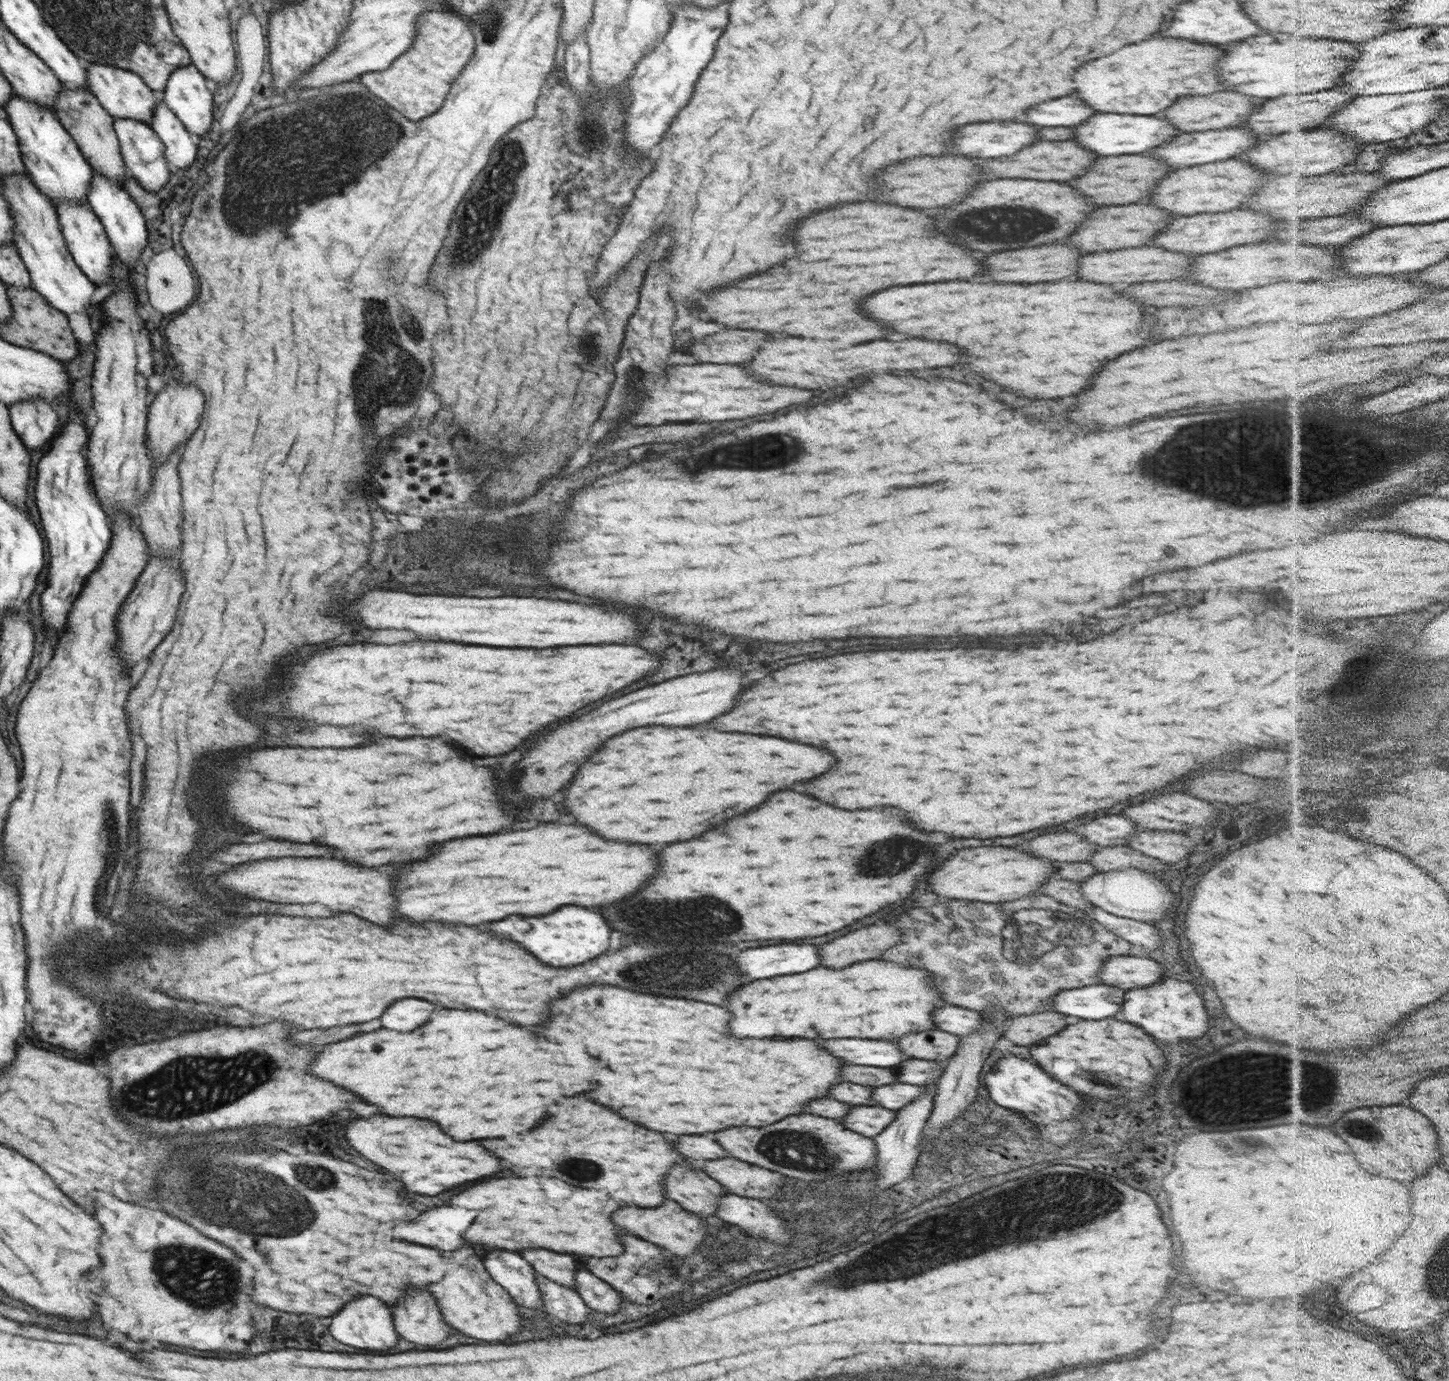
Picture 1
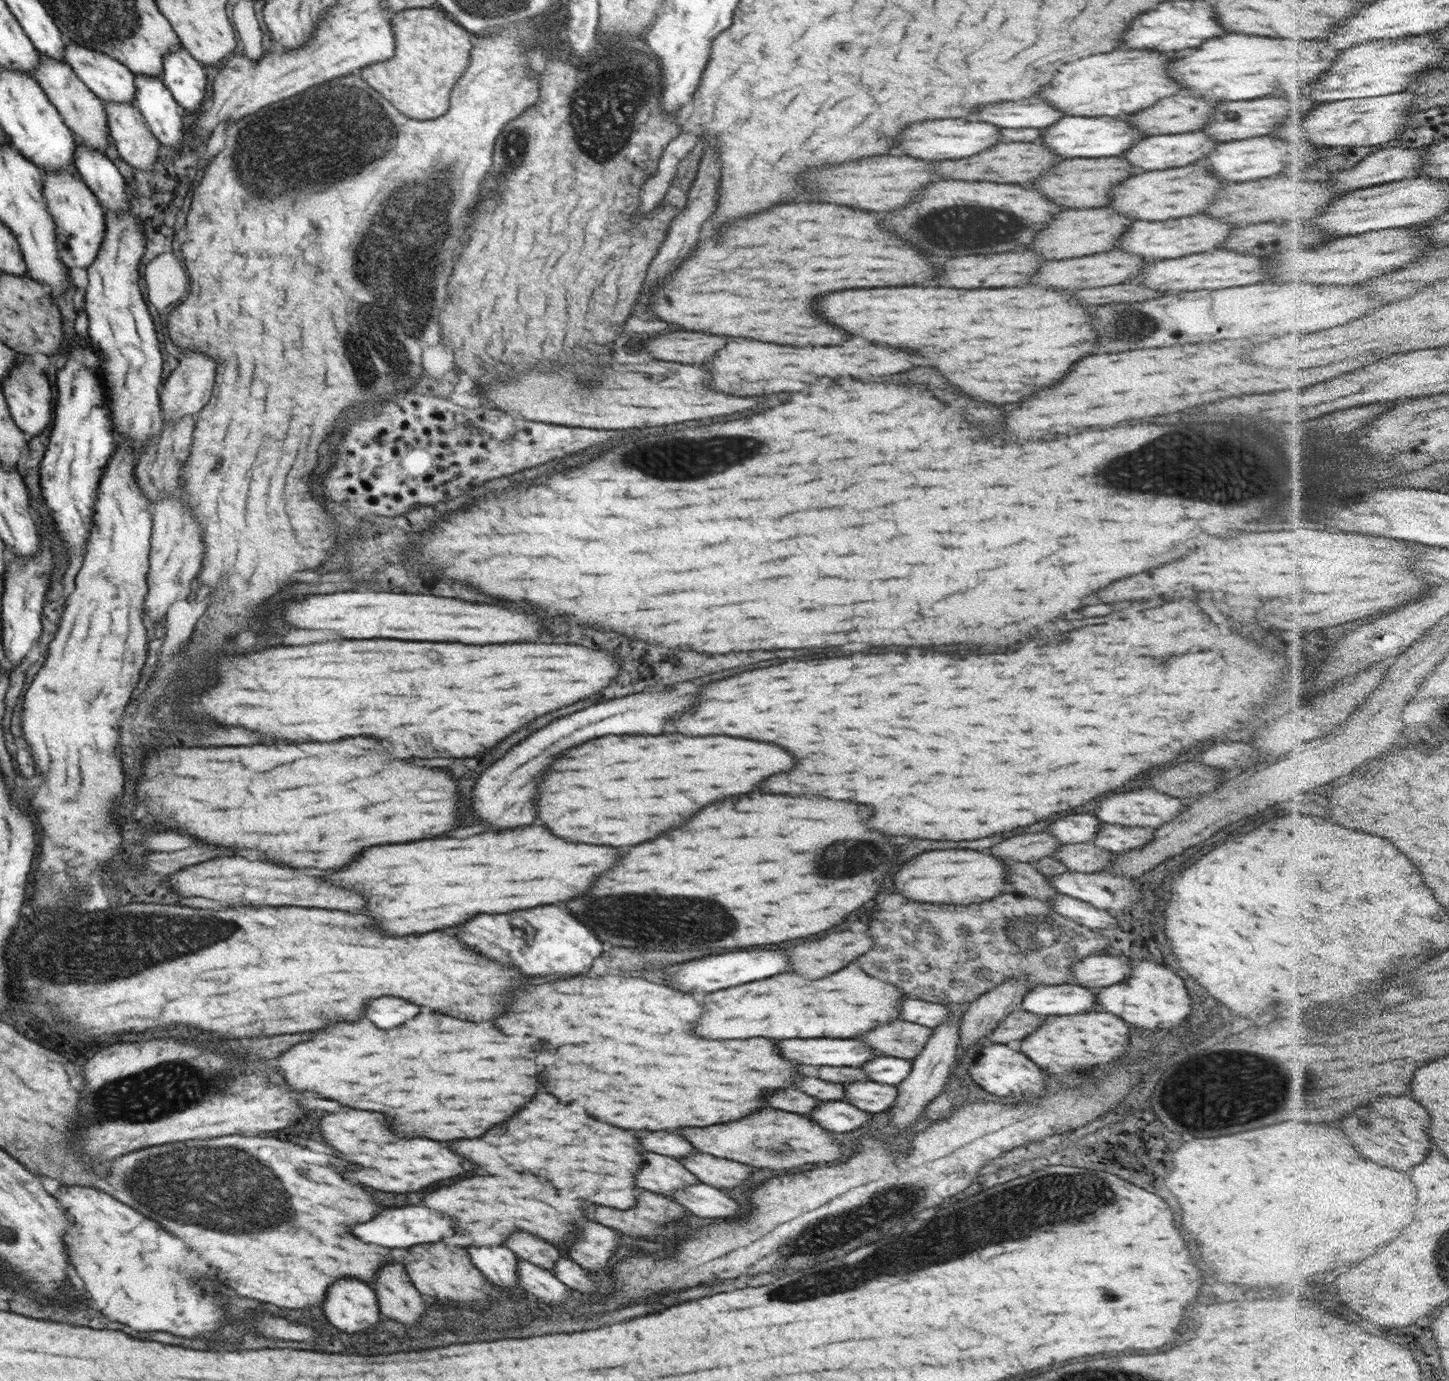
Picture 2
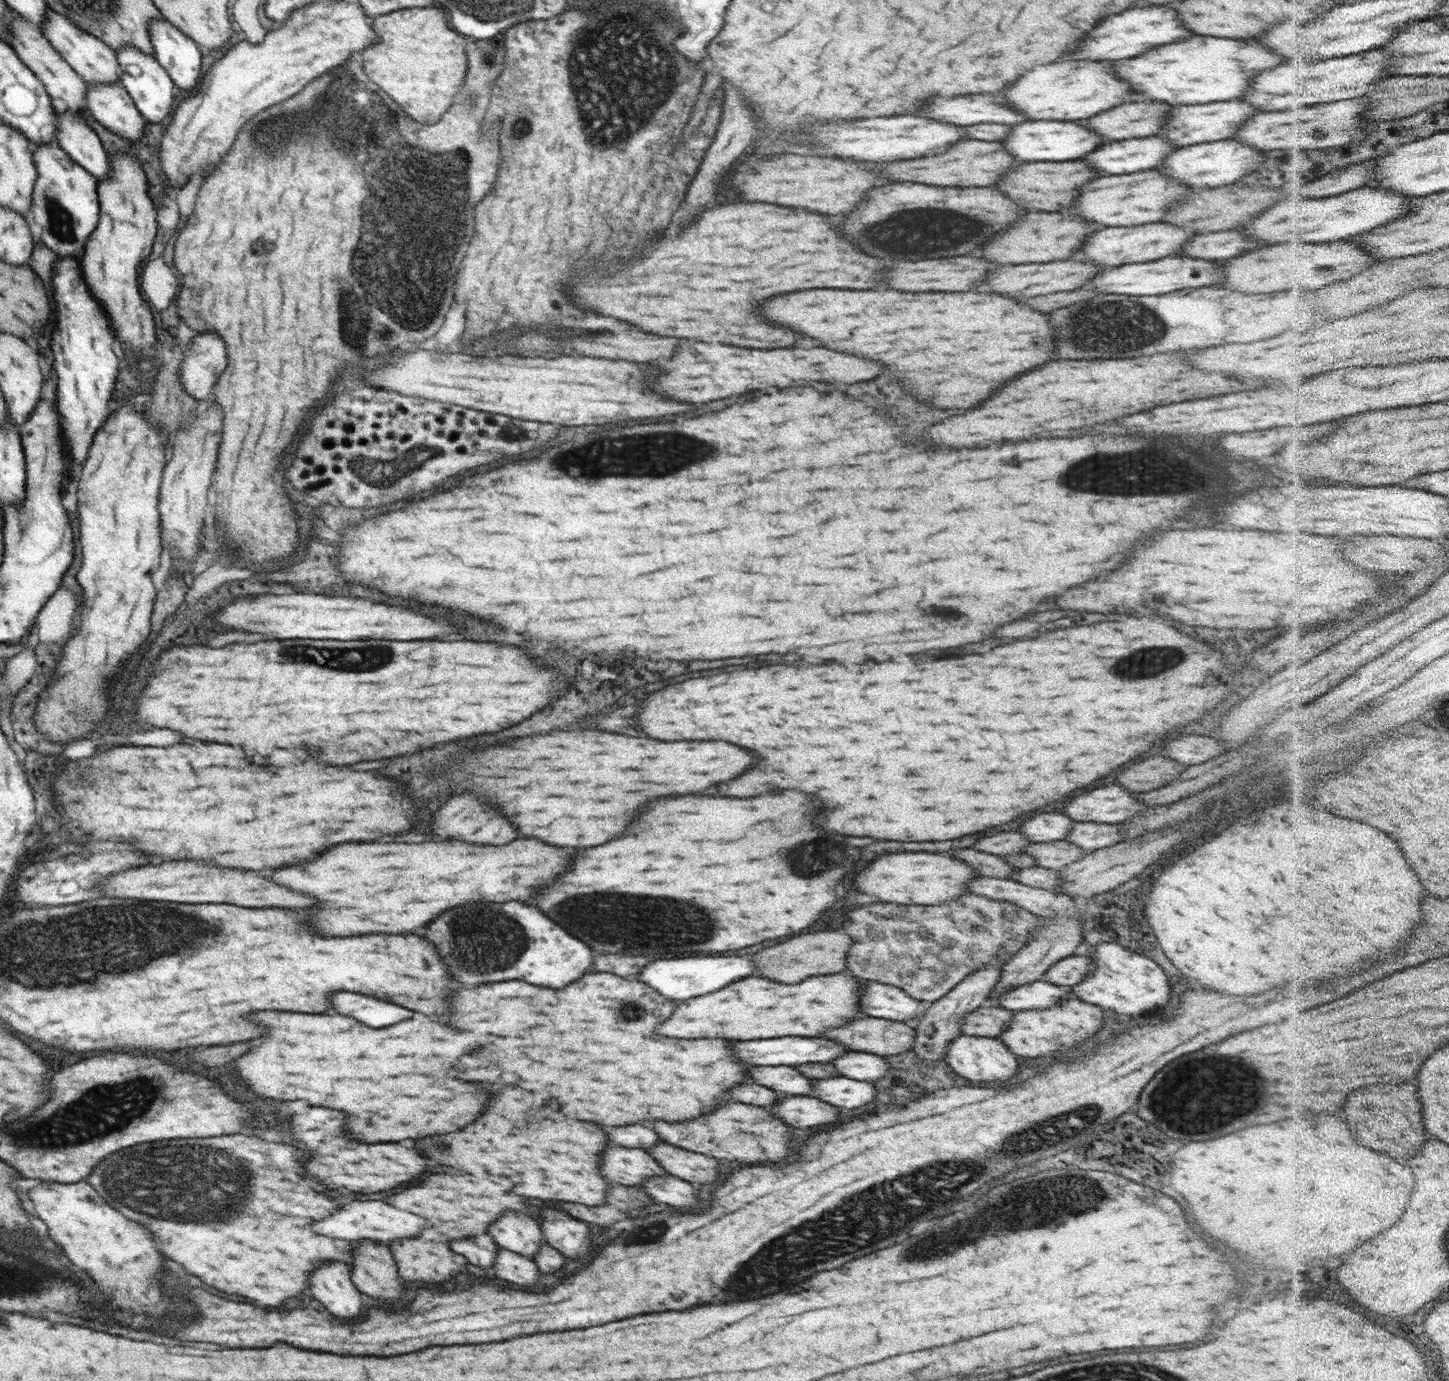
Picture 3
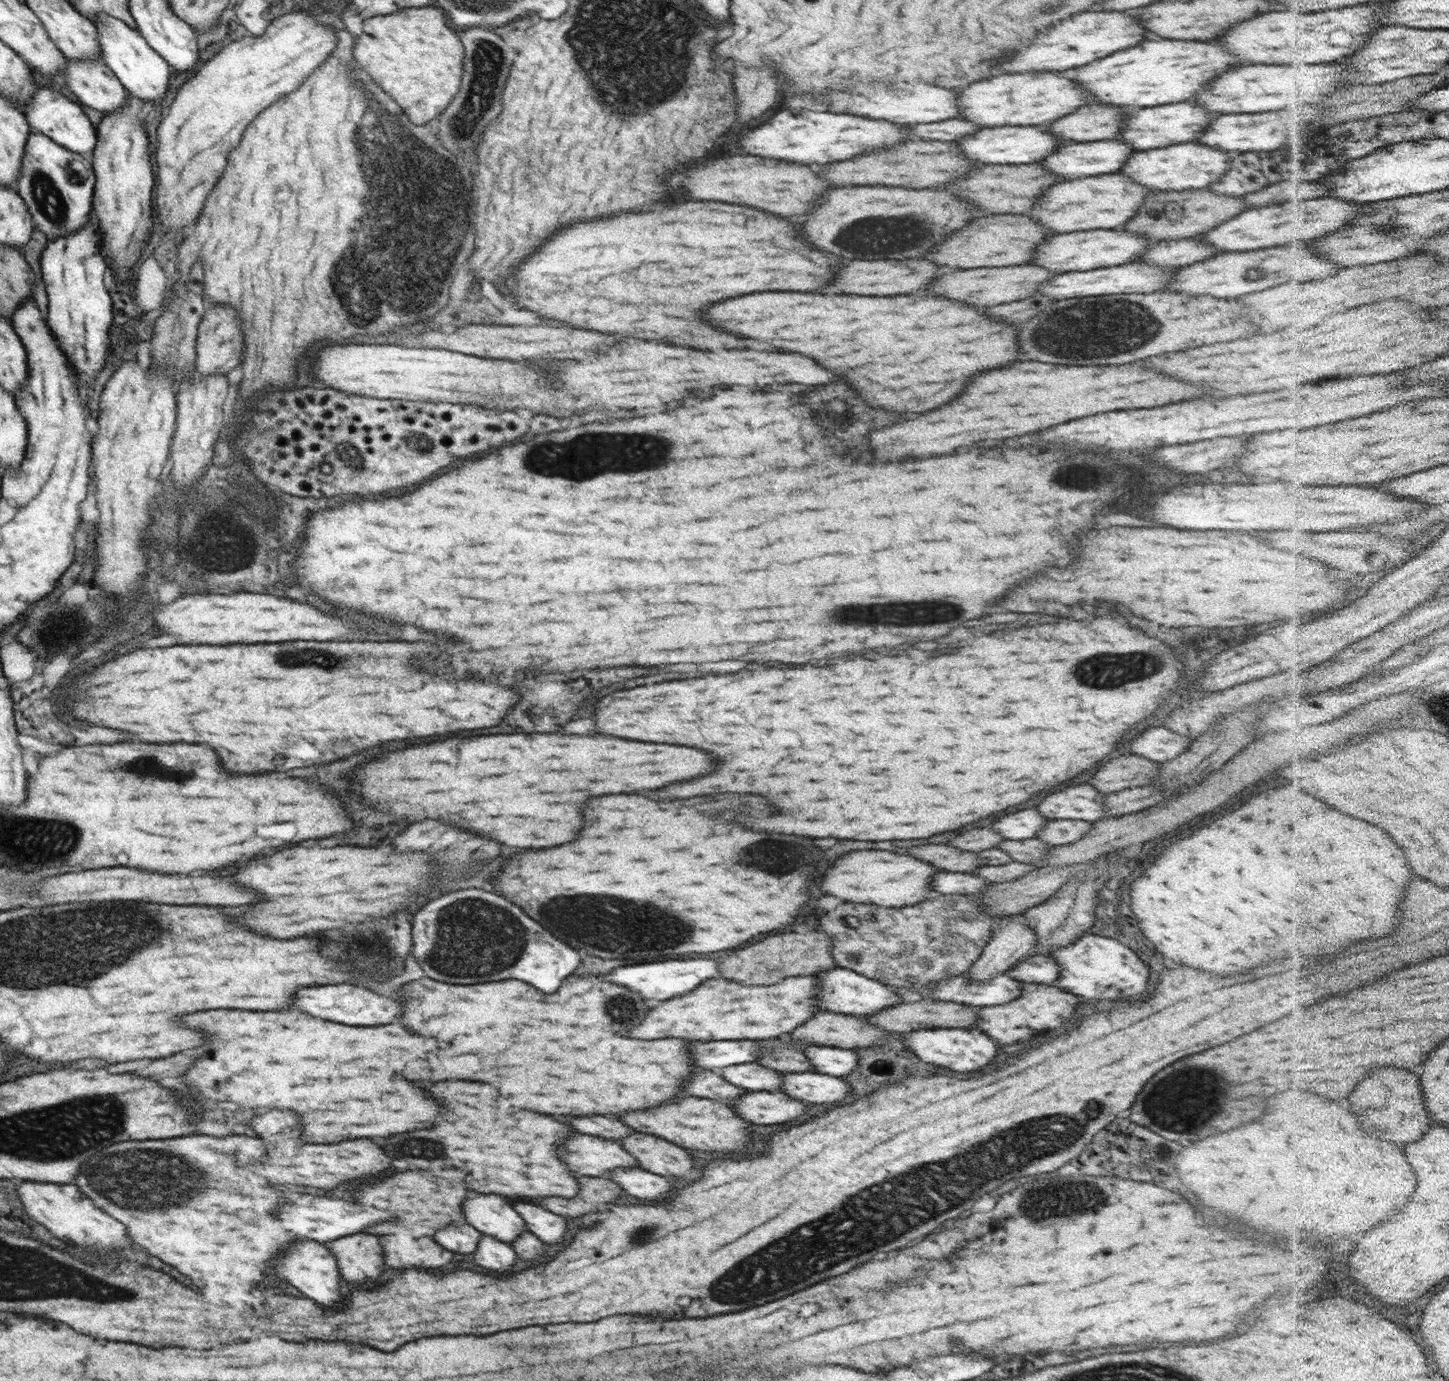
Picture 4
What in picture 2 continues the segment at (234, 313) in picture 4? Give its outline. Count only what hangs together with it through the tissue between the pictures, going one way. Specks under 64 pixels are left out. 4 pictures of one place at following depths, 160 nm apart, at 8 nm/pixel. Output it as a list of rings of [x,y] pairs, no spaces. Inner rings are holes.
[[[188,350],[160,389],[159,405],[164,414],[163,426],[166,426],[168,421],[179,421],[179,418],[186,415],[196,416],[196,412],[200,412],[204,404],[210,400],[210,394],[214,390],[214,376],[216,376],[216,362],[202,352]]]

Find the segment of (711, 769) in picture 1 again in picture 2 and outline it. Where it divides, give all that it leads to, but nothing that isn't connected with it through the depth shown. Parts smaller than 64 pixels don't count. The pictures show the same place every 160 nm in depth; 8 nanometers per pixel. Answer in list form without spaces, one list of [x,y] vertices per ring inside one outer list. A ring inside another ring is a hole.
[[[684,734],[602,736],[602,740],[590,740],[582,746],[566,750],[564,756],[552,762],[550,770],[538,784],[538,818],[544,822],[544,826],[550,828],[552,834],[558,834],[568,842],[634,846],[644,840],[650,840],[650,836],[658,838],[662,832],[680,826],[702,806],[722,800],[726,796],[746,794],[760,786],[766,776],[788,772],[792,766],[794,758],[780,746],[744,738],[692,738]]]

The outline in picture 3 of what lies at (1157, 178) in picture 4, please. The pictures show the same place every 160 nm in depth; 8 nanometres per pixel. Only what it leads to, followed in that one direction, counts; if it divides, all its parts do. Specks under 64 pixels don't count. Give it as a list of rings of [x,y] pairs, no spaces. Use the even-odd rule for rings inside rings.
[[[1235,138],[1222,139],[1220,142],[1206,142],[1206,144],[1178,147],[1170,156],[1162,161],[1157,169],[1170,178],[1197,189],[1214,189],[1219,186],[1236,183],[1239,178],[1254,172],[1265,161],[1264,151],[1254,150],[1245,142],[1238,142]]]

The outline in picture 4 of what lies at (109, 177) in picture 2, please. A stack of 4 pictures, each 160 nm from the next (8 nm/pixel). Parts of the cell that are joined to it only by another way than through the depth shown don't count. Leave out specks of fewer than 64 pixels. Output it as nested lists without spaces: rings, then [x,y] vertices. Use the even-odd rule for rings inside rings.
[[[36,85],[38,85],[36,96],[29,108],[26,109],[30,126],[34,126],[38,133],[49,135],[51,139],[69,151],[78,154],[86,154],[86,151],[93,152],[97,143],[97,129],[94,128],[81,105],[70,101],[68,97],[48,86]]]

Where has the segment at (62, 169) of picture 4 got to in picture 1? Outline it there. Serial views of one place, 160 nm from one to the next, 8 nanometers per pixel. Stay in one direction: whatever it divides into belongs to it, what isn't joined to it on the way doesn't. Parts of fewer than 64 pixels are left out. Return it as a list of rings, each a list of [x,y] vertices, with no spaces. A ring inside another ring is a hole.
[[[62,201],[55,205],[55,209],[57,210],[59,223],[62,225],[61,231],[67,244],[67,249],[73,256],[78,268],[96,286],[110,285],[115,250],[101,220],[94,214],[88,204],[79,205],[70,201]]]

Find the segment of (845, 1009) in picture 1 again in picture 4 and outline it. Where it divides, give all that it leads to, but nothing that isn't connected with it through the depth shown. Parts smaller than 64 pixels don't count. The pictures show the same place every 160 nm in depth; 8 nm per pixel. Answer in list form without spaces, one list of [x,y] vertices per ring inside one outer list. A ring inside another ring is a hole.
[[[794,976],[772,986],[742,986],[730,980],[710,980],[690,994],[654,1006],[646,1018],[628,1030],[630,1038],[686,1038],[686,1040],[766,1040],[786,1034],[818,1012],[814,1006],[816,978]]]

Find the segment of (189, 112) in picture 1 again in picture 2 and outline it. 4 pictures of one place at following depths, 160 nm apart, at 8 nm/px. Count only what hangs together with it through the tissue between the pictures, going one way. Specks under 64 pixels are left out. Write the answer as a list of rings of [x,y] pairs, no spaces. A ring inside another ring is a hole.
[[[182,44],[166,54],[161,79],[182,111],[194,113],[207,105],[203,101],[206,96],[205,67],[194,60]]]

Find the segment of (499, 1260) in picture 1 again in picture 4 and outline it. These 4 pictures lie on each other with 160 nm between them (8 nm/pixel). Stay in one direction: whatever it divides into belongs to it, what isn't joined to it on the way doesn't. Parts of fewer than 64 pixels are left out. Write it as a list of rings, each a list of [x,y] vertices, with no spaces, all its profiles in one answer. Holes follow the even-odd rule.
[[[460,1224],[460,1226],[446,1226],[442,1230],[438,1230],[434,1234],[434,1240],[444,1246],[446,1250],[452,1252],[460,1252],[460,1254],[468,1254],[476,1250],[476,1244],[480,1240],[480,1232],[474,1230],[468,1224]]]

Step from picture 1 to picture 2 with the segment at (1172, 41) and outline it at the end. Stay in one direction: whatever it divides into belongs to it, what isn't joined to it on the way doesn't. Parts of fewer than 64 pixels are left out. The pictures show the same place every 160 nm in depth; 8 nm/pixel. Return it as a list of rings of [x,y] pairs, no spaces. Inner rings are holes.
[[[1120,50],[1096,54],[1090,58],[1068,62],[1058,74],[1048,78],[1038,92],[1056,110],[1068,116],[1094,118],[1119,117],[1151,107],[1157,100],[1178,93],[1183,86],[1168,76],[1166,64],[1174,56],[1146,50]]]

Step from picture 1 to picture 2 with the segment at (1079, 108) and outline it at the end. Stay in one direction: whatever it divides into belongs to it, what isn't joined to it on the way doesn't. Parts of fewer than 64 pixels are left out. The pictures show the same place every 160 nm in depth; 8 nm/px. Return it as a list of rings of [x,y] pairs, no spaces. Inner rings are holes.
[[[1026,98],[1018,102],[996,102],[994,106],[984,106],[978,114],[970,114],[966,120],[989,122],[999,128],[1038,128],[1057,123],[1064,115],[1046,100]]]

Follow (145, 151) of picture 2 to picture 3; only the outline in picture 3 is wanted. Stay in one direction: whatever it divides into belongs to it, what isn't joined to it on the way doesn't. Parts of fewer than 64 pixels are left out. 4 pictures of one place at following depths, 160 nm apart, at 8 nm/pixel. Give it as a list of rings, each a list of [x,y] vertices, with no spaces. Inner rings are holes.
[[[120,82],[113,85],[92,83],[87,90],[87,110],[102,126],[121,136],[125,143],[140,138],[147,121],[144,122],[133,98]]]

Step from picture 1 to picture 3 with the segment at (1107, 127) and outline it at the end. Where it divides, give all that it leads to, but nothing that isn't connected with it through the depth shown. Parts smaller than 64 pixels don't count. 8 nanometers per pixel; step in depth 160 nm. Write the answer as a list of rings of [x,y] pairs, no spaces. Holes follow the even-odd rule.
[[[1034,120],[1010,127],[1003,143],[1007,152],[1022,162],[1064,162],[1080,159],[1108,142],[1082,123],[1073,121]]]

